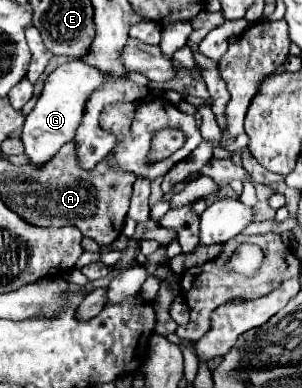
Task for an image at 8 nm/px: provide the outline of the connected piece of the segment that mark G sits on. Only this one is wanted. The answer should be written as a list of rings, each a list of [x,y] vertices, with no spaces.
[[[81,59],[67,61],[59,65],[53,73],[49,73],[49,77],[45,79],[43,91],[35,103],[35,109],[25,117],[25,125],[21,133],[25,153],[29,155],[33,165],[41,165],[49,161],[61,149],[61,145],[73,139],[73,133],[81,123],[81,117],[85,113],[85,105],[91,93],[101,85],[105,85],[107,81],[109,81],[109,75],[101,73],[93,65],[85,65]]]

